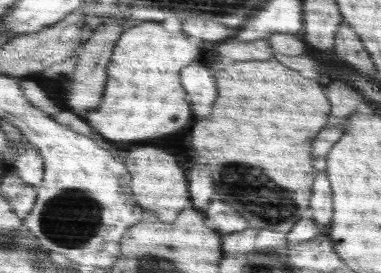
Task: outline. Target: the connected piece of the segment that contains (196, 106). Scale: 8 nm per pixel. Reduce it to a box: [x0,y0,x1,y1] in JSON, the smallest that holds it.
[180,63,218,117]

